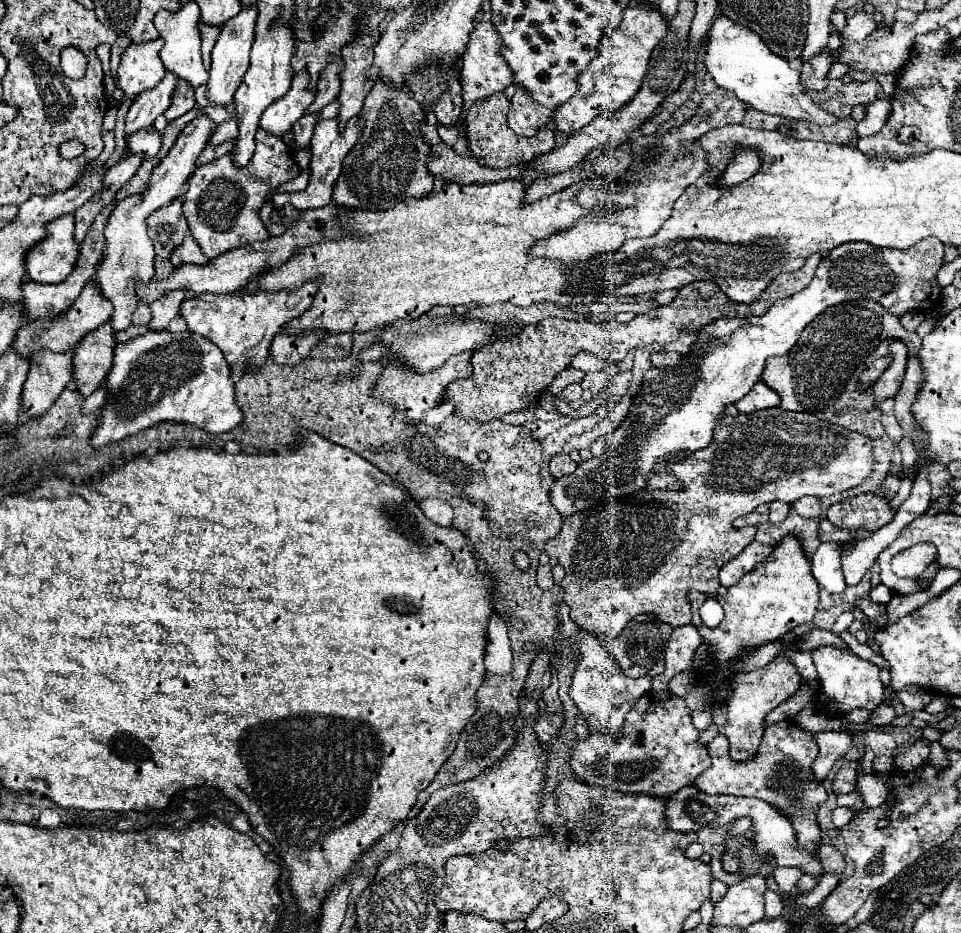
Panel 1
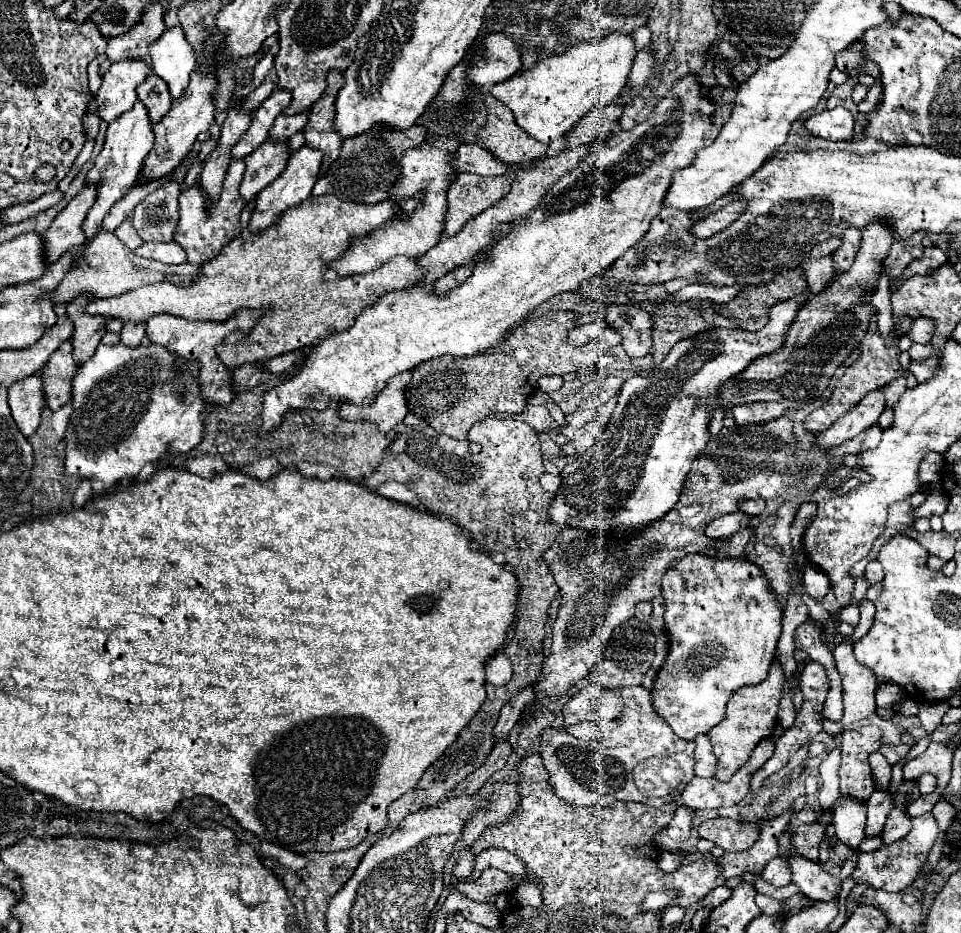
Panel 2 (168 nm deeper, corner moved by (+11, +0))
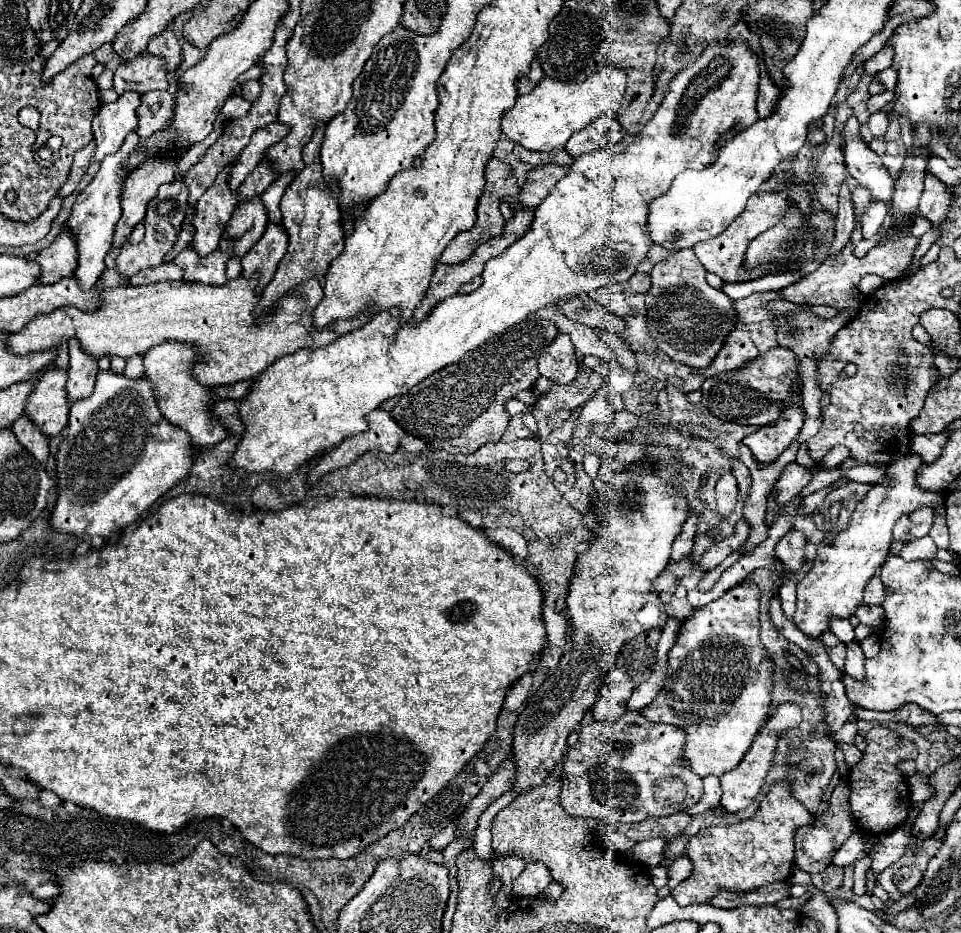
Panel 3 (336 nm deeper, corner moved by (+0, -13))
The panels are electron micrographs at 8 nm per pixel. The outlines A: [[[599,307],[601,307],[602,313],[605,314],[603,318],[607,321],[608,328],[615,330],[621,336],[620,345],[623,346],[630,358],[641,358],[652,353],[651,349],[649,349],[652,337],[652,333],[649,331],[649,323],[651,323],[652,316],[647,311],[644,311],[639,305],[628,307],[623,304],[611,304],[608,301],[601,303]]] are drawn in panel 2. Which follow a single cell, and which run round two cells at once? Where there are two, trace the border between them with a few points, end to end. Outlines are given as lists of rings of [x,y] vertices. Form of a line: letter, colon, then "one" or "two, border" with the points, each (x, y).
A: one

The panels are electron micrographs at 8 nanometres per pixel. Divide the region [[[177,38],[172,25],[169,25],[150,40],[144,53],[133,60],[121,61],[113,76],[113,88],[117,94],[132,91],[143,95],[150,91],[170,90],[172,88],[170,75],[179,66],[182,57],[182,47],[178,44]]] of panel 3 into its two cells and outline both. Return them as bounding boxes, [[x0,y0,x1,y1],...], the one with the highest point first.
[[146,25,182,75],[113,51,172,95]]

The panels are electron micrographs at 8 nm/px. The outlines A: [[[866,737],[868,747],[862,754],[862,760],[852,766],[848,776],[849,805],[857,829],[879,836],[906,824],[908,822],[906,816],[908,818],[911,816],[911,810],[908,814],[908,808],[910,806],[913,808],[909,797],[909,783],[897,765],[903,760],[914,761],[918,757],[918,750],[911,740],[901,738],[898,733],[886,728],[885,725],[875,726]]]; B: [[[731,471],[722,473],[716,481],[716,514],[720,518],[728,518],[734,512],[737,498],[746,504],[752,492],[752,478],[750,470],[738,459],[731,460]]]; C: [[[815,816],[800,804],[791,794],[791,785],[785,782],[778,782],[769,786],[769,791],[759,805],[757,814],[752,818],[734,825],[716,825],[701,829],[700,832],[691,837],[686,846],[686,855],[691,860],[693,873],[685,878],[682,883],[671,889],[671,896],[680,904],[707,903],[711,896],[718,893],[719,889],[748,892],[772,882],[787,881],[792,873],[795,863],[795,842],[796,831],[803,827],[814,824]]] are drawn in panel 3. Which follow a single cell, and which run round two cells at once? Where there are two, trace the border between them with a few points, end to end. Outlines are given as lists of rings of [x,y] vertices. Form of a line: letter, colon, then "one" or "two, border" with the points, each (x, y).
A: one
B: two, border (731, 471), (736, 480), (737, 497)
C: one

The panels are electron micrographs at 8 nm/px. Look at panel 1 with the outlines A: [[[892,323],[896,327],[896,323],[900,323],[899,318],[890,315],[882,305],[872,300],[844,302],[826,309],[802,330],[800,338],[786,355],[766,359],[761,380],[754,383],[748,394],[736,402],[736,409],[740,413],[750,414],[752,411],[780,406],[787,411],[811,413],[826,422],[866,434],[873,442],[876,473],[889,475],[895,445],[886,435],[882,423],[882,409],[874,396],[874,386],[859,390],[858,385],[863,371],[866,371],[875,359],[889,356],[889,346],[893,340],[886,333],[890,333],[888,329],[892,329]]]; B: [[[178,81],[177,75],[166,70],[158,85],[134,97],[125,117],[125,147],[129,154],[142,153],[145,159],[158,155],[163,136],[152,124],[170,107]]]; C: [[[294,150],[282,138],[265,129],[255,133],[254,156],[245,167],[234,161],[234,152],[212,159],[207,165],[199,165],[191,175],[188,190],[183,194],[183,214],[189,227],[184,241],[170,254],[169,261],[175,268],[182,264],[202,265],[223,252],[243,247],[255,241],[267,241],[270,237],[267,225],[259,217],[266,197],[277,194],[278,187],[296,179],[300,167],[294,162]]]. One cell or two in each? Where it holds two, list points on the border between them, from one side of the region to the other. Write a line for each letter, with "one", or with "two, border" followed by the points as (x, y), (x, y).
A: two, border (760, 381), (763, 381), (779, 396), (779, 405)
B: two, border (153, 126), (139, 128), (134, 133), (126, 136)
C: two, border (190, 232), (201, 252), (208, 260)

